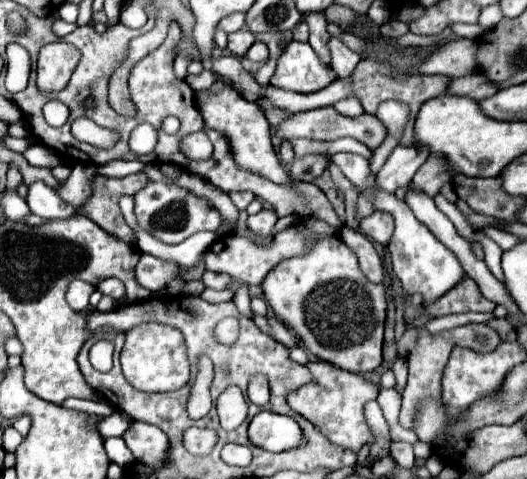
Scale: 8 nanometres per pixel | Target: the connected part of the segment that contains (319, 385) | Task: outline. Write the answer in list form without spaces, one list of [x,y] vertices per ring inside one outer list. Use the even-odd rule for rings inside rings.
[[[309,362],[309,370],[313,374],[313,382],[295,390],[287,400],[289,406],[309,422],[319,426],[319,430],[337,446],[359,452],[363,444],[371,444],[373,434],[365,424],[363,406],[365,402],[377,398],[377,386],[353,372],[345,372],[325,362]]]

